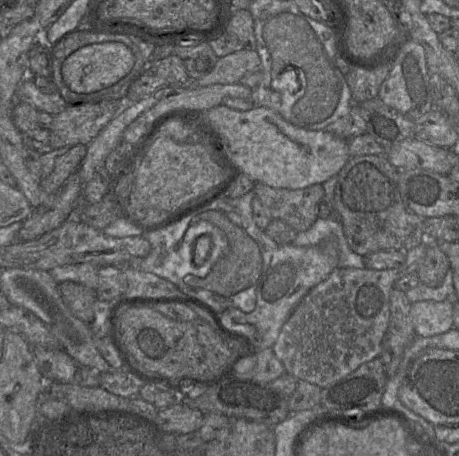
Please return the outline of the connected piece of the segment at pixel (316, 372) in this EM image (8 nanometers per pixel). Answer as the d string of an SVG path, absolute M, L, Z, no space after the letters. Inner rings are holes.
M422 243L408 250L403 265L398 268L375 270L337 267L325 280L314 286L295 307L272 347L286 372L298 380L325 388L350 374L361 364L379 357L390 322L391 290L398 279L417 272L425 259L426 249L427 244Z

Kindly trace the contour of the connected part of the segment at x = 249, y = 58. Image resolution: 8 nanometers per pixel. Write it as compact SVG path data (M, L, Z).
M243 48L217 59L214 68L210 73L197 81L192 81L195 86L209 86L213 84L234 84L239 83L246 73L257 69L261 59L256 50Z

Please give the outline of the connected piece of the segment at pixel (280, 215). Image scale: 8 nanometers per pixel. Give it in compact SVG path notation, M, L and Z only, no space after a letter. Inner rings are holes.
M256 182L253 191L272 219L285 222L297 232L308 230L318 219L318 206L324 198L322 184L284 189Z

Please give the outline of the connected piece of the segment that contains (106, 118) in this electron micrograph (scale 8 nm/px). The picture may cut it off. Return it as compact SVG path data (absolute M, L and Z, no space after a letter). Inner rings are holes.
M86 103L80 106L67 106L54 115L50 129L52 149L88 145L110 120L120 111L123 103Z

